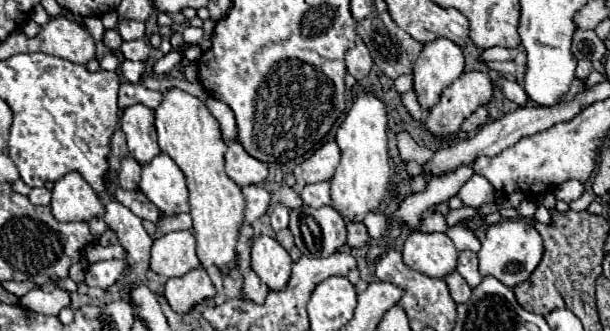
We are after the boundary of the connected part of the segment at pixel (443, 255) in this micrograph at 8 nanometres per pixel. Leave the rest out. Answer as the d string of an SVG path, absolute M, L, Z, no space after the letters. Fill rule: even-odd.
M413 231L405 239L401 251L407 267L427 277L439 277L439 279L455 271L459 257L459 251L445 233Z

